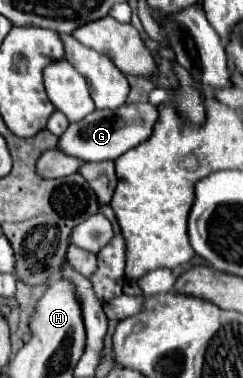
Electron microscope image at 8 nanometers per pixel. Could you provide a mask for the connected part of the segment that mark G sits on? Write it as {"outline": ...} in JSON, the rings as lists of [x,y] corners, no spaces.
{"outline":[[[130,102],[122,104],[120,108],[112,110],[94,110],[82,122],[70,124],[68,130],[60,136],[58,148],[66,154],[82,158],[86,162],[102,162],[102,160],[116,160],[130,148],[146,142],[152,134],[154,124],[158,122],[158,108],[150,102]]]}

